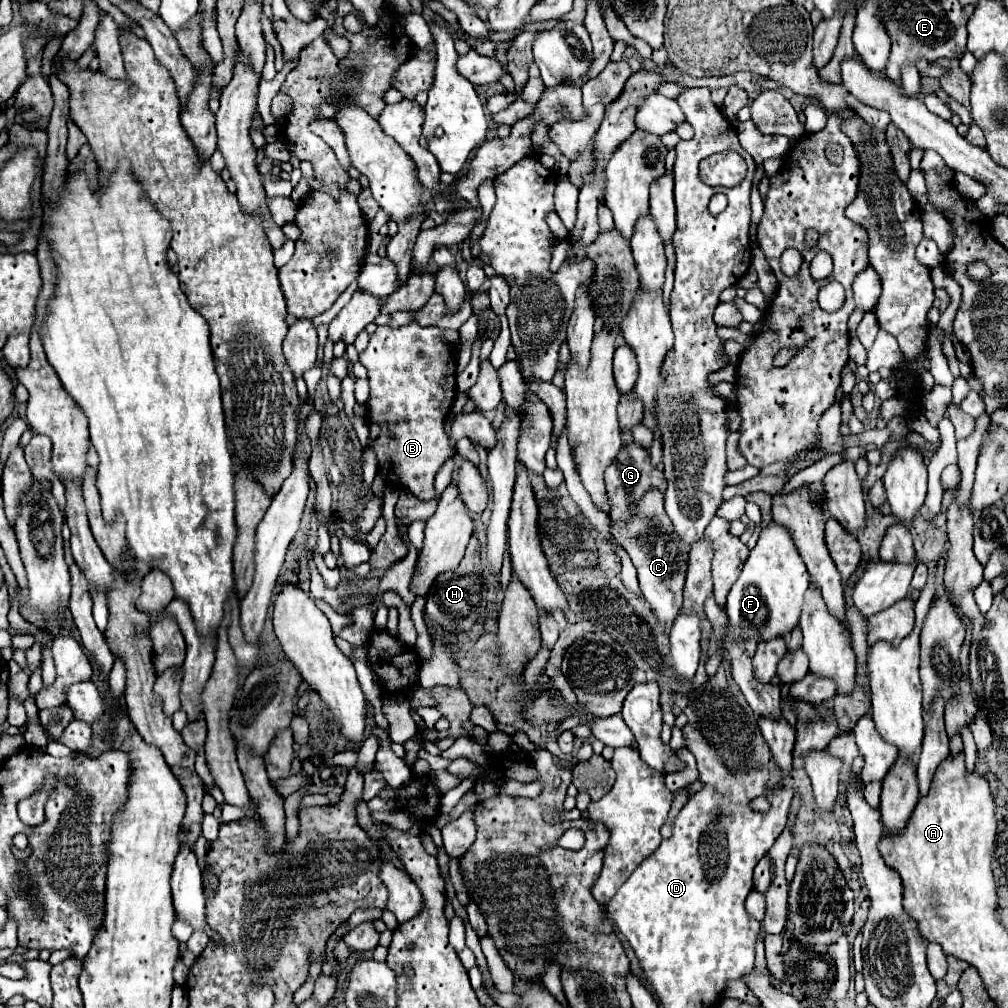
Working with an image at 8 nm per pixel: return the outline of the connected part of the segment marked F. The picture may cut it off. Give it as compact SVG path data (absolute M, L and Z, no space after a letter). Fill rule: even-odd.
M770 520L766 526L762 526L758 542L750 550L750 556L738 580L728 594L728 618L744 632L744 638L748 642L764 642L778 636L788 636L800 622L808 582L808 572L800 560L800 554L796 552L792 532Z

